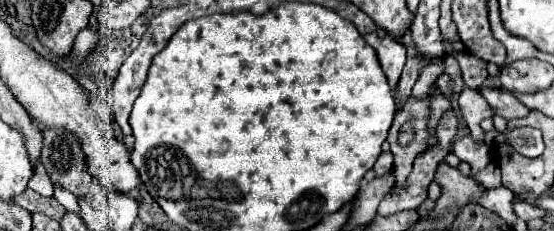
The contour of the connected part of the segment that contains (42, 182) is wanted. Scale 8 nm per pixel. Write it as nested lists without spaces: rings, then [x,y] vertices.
[[[39,161],[37,163],[37,169],[35,169],[35,175],[33,175],[33,181],[29,181],[29,187],[37,193],[41,193],[43,197],[53,197],[53,181],[49,177],[49,173],[45,171],[45,165]]]

